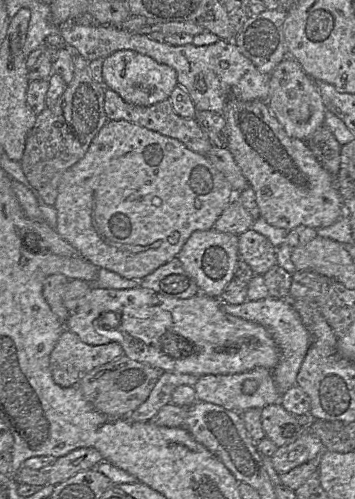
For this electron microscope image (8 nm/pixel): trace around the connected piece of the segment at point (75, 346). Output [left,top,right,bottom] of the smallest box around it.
[50,329,123,387]

